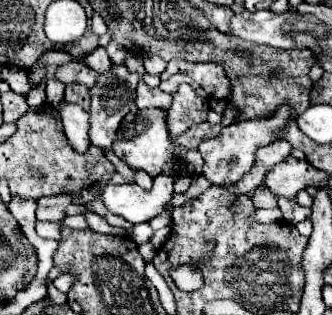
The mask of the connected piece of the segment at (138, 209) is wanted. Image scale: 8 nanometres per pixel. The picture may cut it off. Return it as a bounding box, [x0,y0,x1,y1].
[102,174,172,224]

